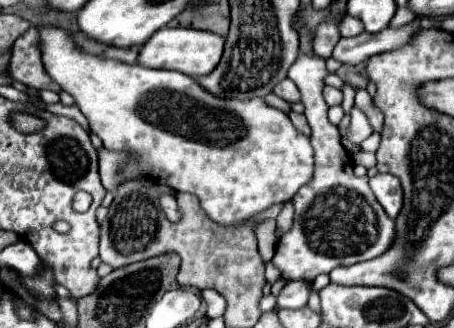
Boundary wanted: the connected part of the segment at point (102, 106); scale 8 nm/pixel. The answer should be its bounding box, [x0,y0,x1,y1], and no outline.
[37,26,313,224]

